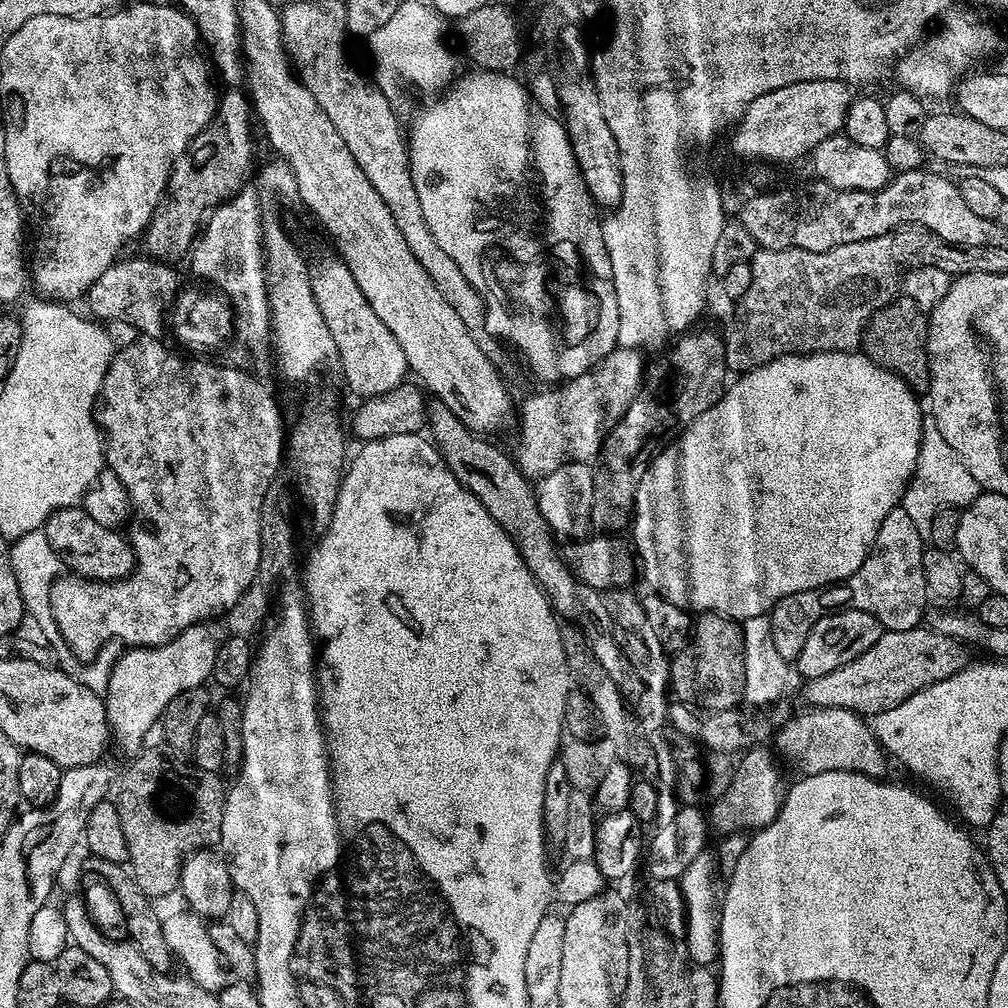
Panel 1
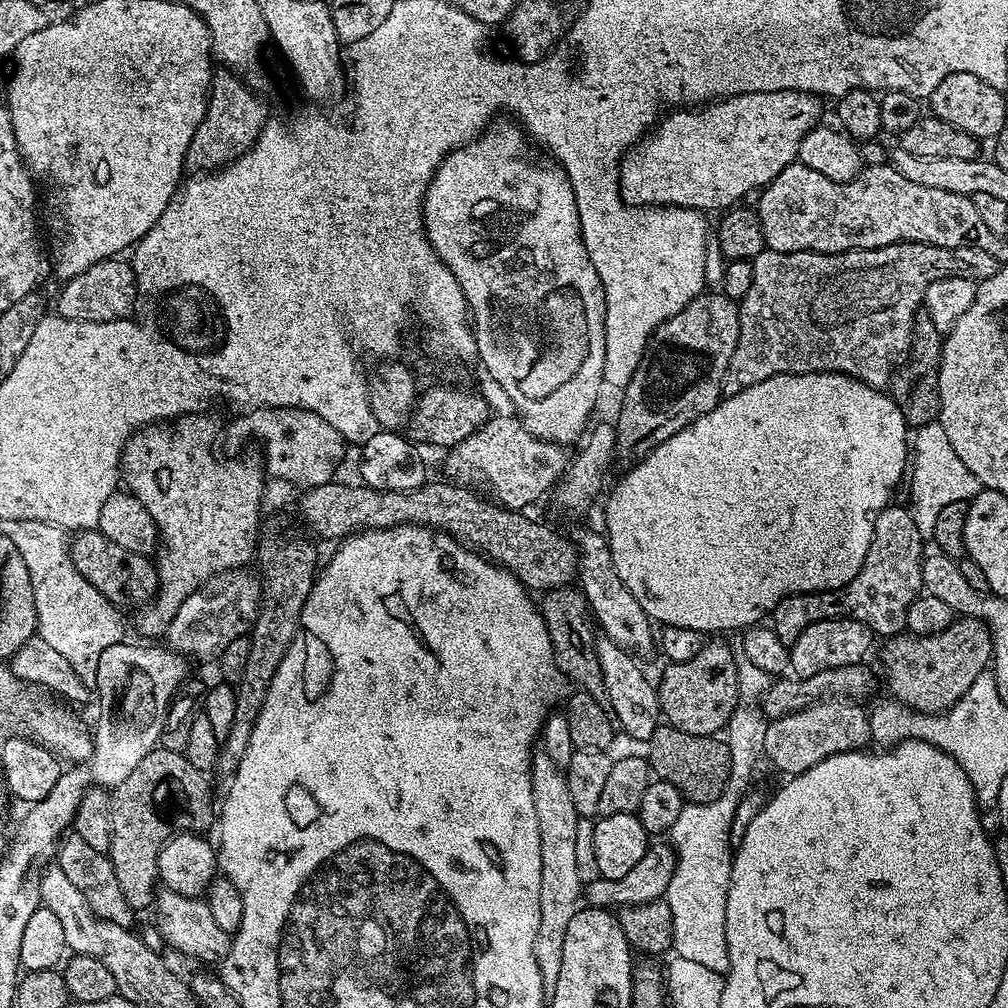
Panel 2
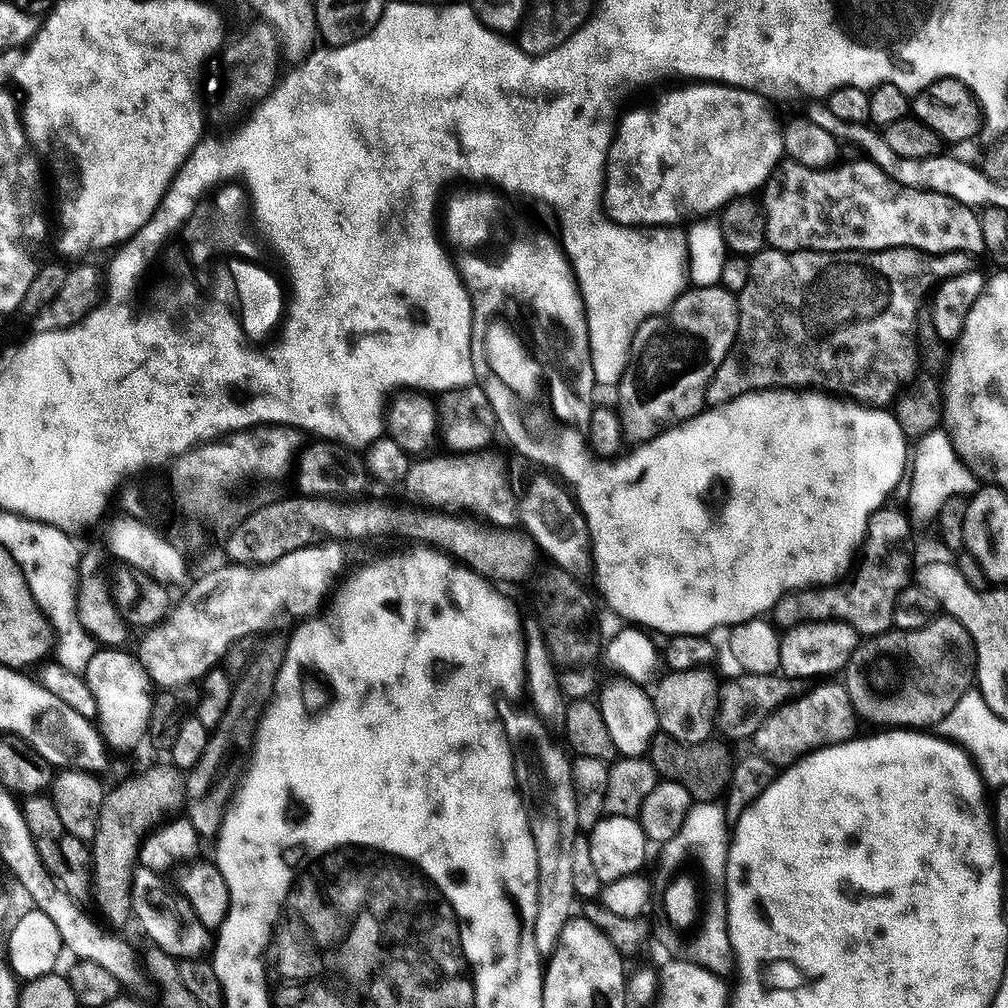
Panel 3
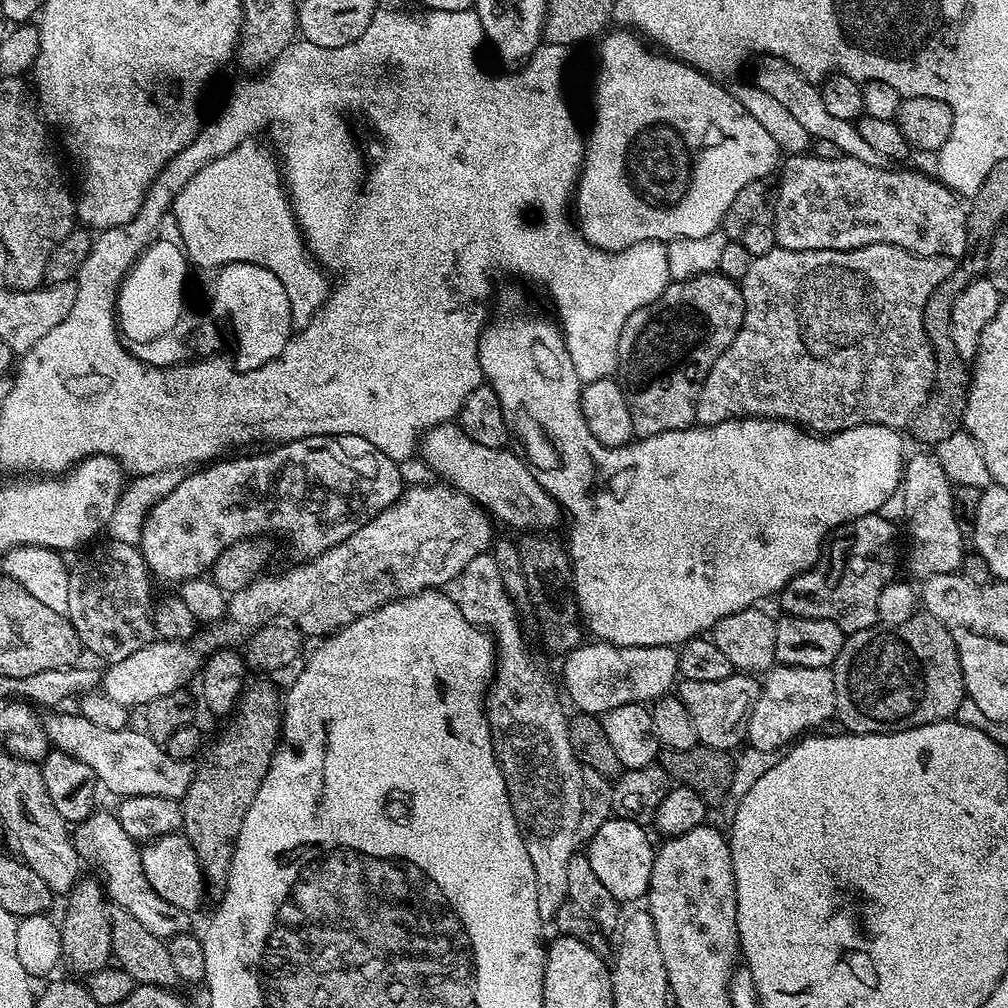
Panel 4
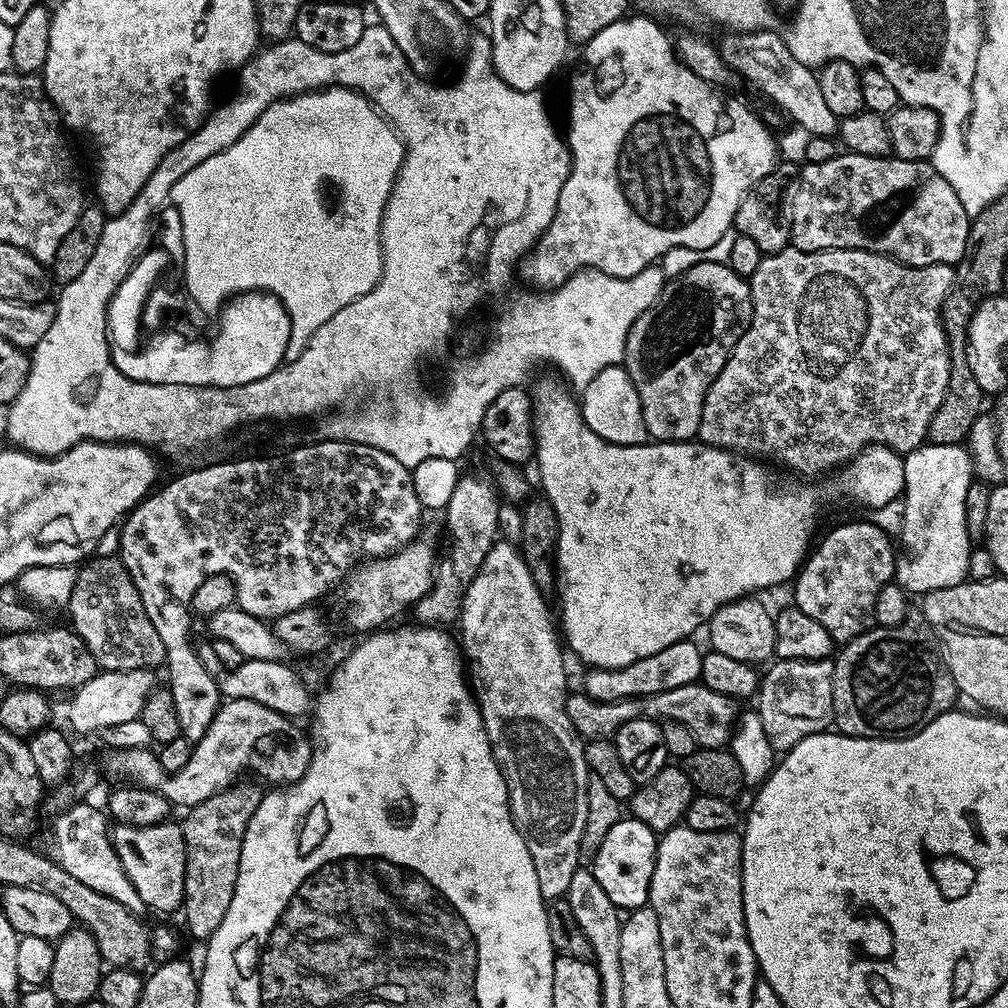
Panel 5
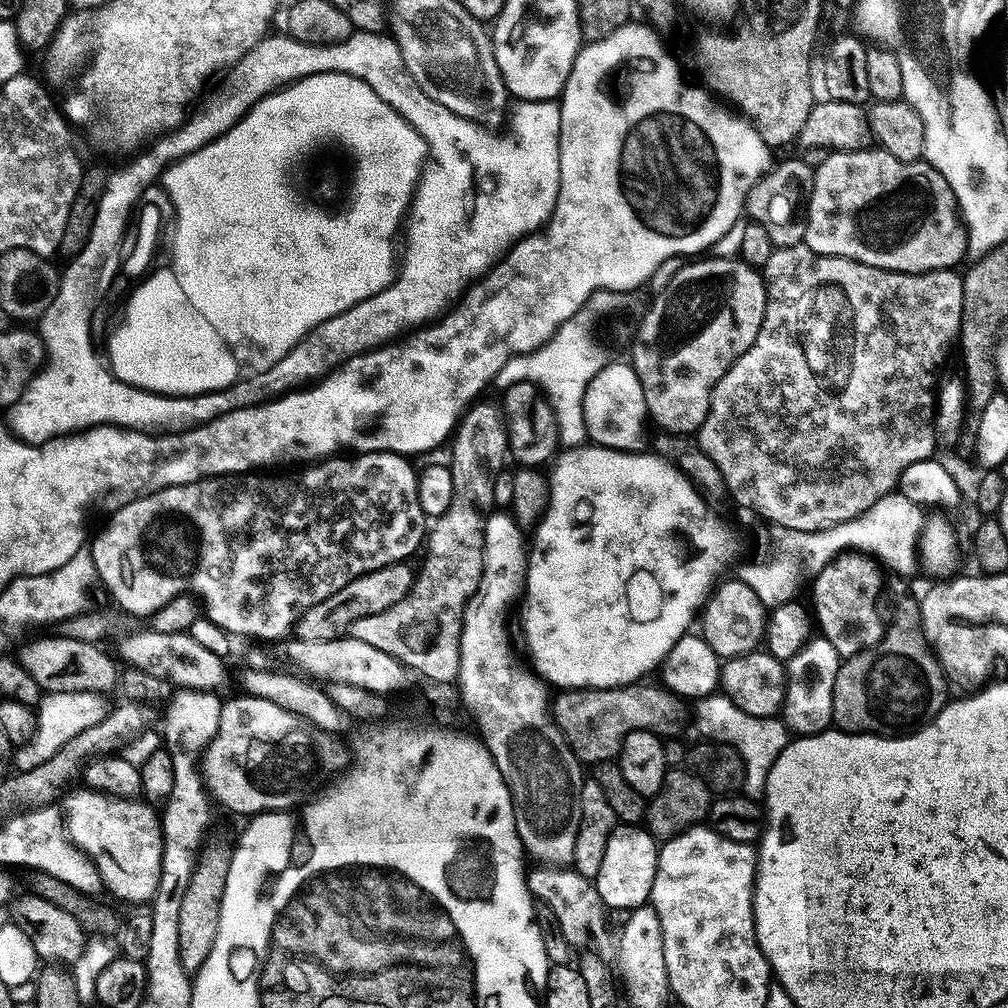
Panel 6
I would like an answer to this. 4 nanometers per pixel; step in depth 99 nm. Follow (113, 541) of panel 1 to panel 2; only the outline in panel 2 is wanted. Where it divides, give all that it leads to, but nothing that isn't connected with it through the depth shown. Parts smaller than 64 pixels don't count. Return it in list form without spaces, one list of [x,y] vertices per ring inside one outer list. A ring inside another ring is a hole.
[[[98,530],[77,532],[71,537],[71,554],[78,573],[101,592],[112,604],[143,606],[156,597],[160,589],[160,573],[149,557],[122,550],[118,542],[110,542]]]

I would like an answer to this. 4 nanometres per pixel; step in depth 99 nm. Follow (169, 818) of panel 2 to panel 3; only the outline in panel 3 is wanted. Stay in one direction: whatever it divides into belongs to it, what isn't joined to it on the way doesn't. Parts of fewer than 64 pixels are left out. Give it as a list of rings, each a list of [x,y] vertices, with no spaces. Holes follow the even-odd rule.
[[[168,762],[148,769],[105,795],[100,827],[90,851],[94,865],[94,888],[100,891],[100,908],[104,911],[103,919],[109,925],[124,924],[132,916],[132,877],[145,836],[161,822],[179,813],[176,811],[179,808],[181,811],[185,804],[185,773]]]

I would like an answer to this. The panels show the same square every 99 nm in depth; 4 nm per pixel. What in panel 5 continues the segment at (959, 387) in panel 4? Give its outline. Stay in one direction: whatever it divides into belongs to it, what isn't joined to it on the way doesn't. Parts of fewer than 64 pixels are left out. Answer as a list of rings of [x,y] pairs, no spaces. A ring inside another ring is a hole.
[[[953,287],[940,307],[940,327],[944,329],[948,339],[948,355],[952,358],[952,373],[948,379],[948,395],[944,404],[932,415],[928,427],[928,440],[933,444],[960,444],[969,437],[971,426],[975,418],[982,412],[980,394],[982,388],[967,366],[966,350],[968,348],[968,327],[974,309],[974,296],[967,288]]]

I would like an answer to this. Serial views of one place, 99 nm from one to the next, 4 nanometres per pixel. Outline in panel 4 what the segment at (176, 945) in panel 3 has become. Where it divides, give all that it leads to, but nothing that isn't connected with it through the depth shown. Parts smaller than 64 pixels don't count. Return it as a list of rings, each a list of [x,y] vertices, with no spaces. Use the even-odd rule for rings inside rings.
[[[97,810],[86,817],[82,823],[75,825],[71,833],[72,844],[76,847],[77,854],[85,861],[100,867],[98,873],[102,881],[107,899],[113,905],[127,910],[150,930],[150,934],[161,938],[182,935],[192,927],[193,917],[186,910],[174,906],[174,902],[166,902],[159,894],[154,894],[150,882],[146,882],[146,870],[142,870],[140,857],[141,845],[132,839],[126,830],[122,830],[120,819],[111,811]]]

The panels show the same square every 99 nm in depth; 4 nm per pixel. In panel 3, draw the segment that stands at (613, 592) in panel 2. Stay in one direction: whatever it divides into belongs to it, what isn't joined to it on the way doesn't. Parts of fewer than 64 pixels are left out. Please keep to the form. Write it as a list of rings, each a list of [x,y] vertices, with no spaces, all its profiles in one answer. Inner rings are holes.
[[[551,475],[548,476],[534,477],[526,488],[526,495],[519,497],[517,501],[519,525],[532,537],[543,555],[545,552],[552,559],[549,561],[555,567],[577,578],[591,577],[594,572],[592,539],[588,533],[586,518],[581,514],[571,491]]]

